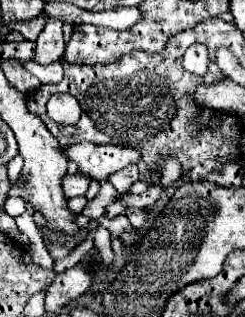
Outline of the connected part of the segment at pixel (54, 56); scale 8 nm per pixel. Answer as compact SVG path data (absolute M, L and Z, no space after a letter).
M56 17L48 19L44 31L38 35L38 41L36 41L36 55L34 55L36 63L48 65L52 61L62 59L62 53L66 47L66 41L62 37L62 25L64 23Z

